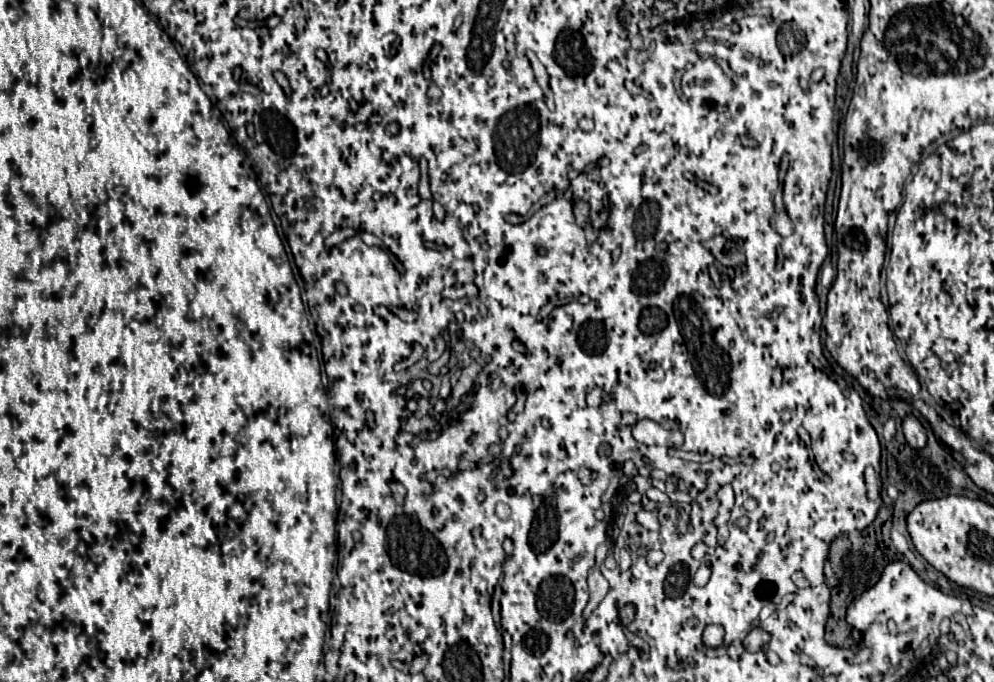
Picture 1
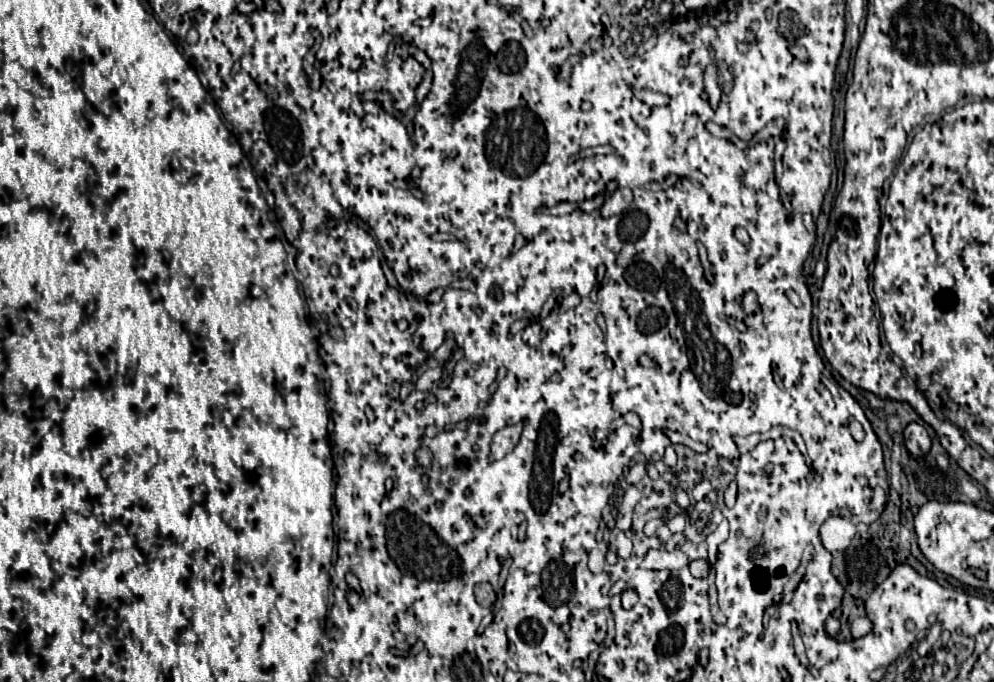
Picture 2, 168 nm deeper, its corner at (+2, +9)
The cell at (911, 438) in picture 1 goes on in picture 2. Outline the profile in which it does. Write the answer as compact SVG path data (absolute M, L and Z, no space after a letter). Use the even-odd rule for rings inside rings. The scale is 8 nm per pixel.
M917 422L907 424L903 436L905 436L905 446L907 446L907 450L909 450L911 456L917 458L917 456L925 456L925 454L929 452L929 448L931 448L929 434L927 434L927 430L925 430L923 426L919 426Z

